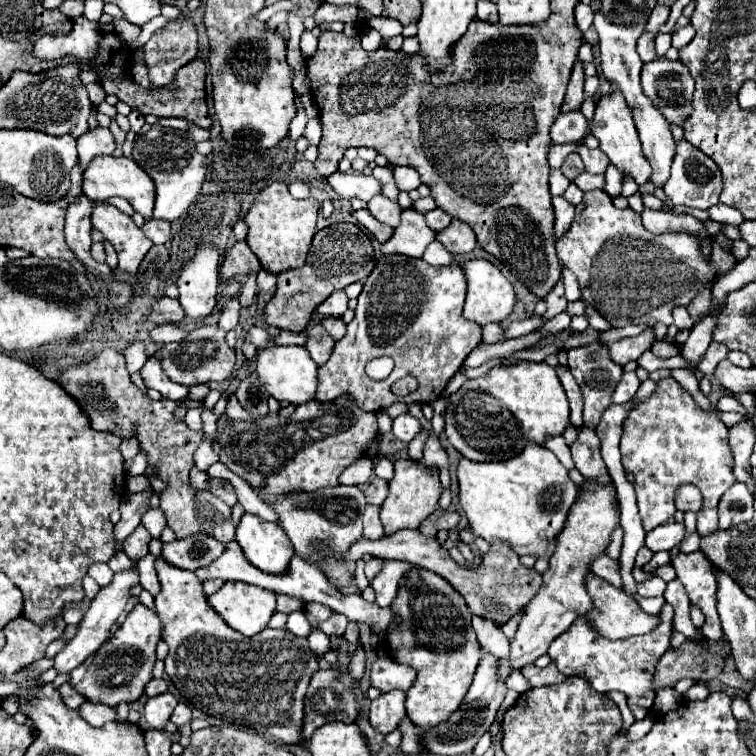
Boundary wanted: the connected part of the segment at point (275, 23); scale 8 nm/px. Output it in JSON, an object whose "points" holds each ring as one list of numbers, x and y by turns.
{"points":[[280,11,272,16,270,20,266,23,268,26,268,30,275,30,278,28,280,33,286,35,286,37,289,38,288,25,286,22,287,14,288,11]]}

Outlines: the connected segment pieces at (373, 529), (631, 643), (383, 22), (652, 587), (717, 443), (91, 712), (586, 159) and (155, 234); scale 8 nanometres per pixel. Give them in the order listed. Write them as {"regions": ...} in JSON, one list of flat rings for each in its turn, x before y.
{"regions":[[[370,504,364,510,364,538,368,538,368,540,378,540,384,534,380,520,378,520,378,512,380,512,380,508,370,506]],[[664,604,660,612,660,624,642,636,630,636,622,640,608,640,596,634,584,616,576,618,576,622,560,634,550,650,548,656,552,662,558,666,562,674,568,676,586,676,590,680,590,686,598,692,610,692,610,690,620,690,628,698,628,708,632,710,636,720,646,718,654,696,652,696,652,670,656,668,656,662,662,658,662,654,670,646,670,636,674,634,672,626,672,606]],[[362,12,362,20,364,20,370,28,376,28,384,38,400,36,400,34,402,34,402,24,400,24,398,20,378,18,378,16,372,16,372,14,368,14,368,12]],[[648,578,644,582,638,582,640,596,662,596,664,590,666,590,666,582,662,578]],[[674,378,658,380,656,390,626,416,624,432,620,440,620,452,622,452,622,466,634,474,638,514,642,518,642,526,646,534,674,516,676,512,674,492,676,492,676,486,682,486,682,484,694,484,696,488,700,488,704,496,704,504,698,516,698,534,704,538,718,530,718,516,716,516,718,500,736,482,732,474,732,452,728,448,728,428,724,426,718,414,702,410]],[[84,702,80,706,80,716,90,724,90,726,104,726,110,720,116,720,116,710,110,706,94,706,92,702]],[[578,144,576,152,580,154,580,158,582,158,584,166,586,166,586,172,590,172,590,174,604,174,606,172,610,162,608,162,608,158,606,158,606,154,602,150,598,150,598,148,590,150,584,144]],[[148,220,142,228,142,232,154,242,154,244,166,244,172,236,170,232,170,224,168,222,156,222,156,220]]]}

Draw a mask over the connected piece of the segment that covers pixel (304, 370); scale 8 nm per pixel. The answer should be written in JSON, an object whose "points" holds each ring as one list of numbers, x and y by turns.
{"points":[[270,344,256,356,256,374,266,392,276,398,278,402,290,402,290,404,304,404,308,400,314,400,318,376,316,376,316,362,310,358,308,350,304,346,276,346]]}

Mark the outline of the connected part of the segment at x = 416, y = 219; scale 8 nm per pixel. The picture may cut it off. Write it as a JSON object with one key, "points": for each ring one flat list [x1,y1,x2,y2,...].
{"points":[[412,208,402,212,400,226,394,230,392,238,382,244,382,254,402,254,408,258,422,258,426,246,436,238,424,216]]}

